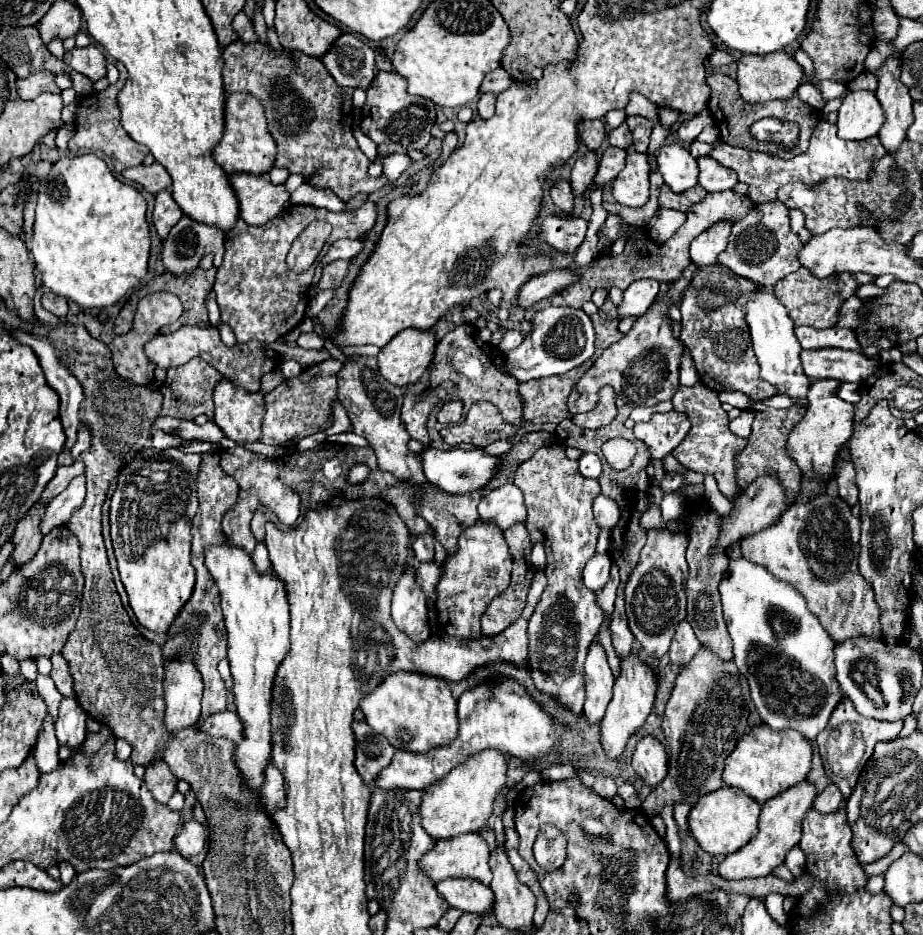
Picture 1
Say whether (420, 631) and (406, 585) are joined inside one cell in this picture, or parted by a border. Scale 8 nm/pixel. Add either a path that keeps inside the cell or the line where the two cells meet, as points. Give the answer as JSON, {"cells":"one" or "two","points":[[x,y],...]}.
{"cells":"one","points":[[403,622]]}

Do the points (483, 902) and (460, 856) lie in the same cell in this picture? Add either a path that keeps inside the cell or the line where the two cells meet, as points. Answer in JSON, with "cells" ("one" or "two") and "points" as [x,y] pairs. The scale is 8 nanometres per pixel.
{"cells":"two","points":[[434,884],[437,884],[438,882],[447,879],[477,879],[478,881],[483,882],[483,884],[490,885]]}

